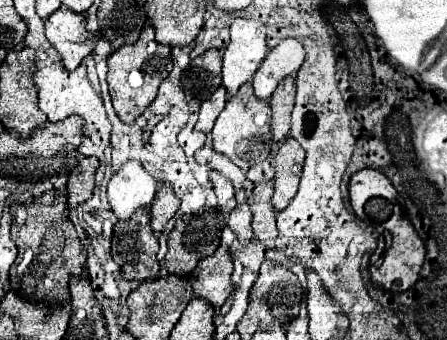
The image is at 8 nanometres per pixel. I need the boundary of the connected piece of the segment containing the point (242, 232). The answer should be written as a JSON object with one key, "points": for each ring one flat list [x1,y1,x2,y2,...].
{"points":[[246,202,238,204,230,212,230,216,228,216,228,228,238,236,242,246,250,244,250,240,252,240,252,226,250,226,250,222,252,222,252,212,250,212,250,206]]}

